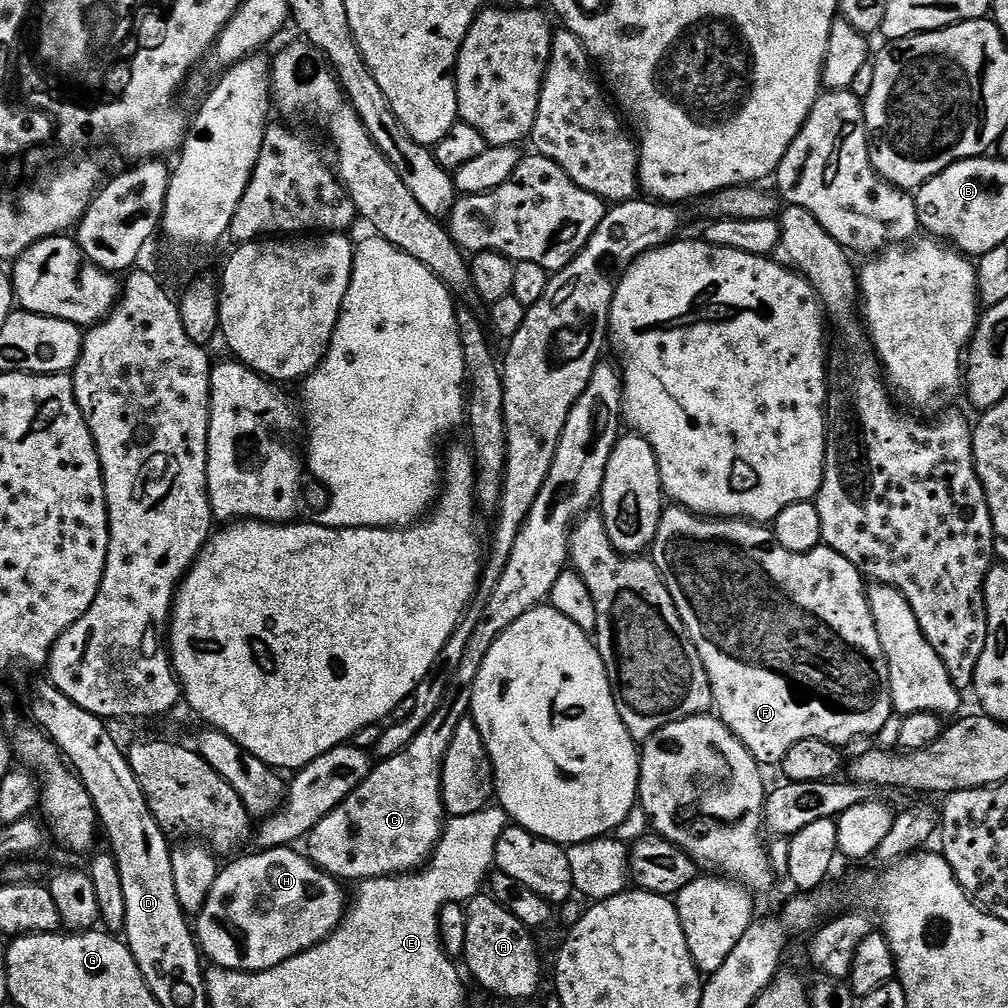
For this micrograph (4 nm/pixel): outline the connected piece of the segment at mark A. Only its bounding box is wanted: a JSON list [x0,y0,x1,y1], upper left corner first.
[462,894,544,1000]

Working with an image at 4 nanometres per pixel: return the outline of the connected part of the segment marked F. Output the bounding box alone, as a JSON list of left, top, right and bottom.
[650,506,894,766]

